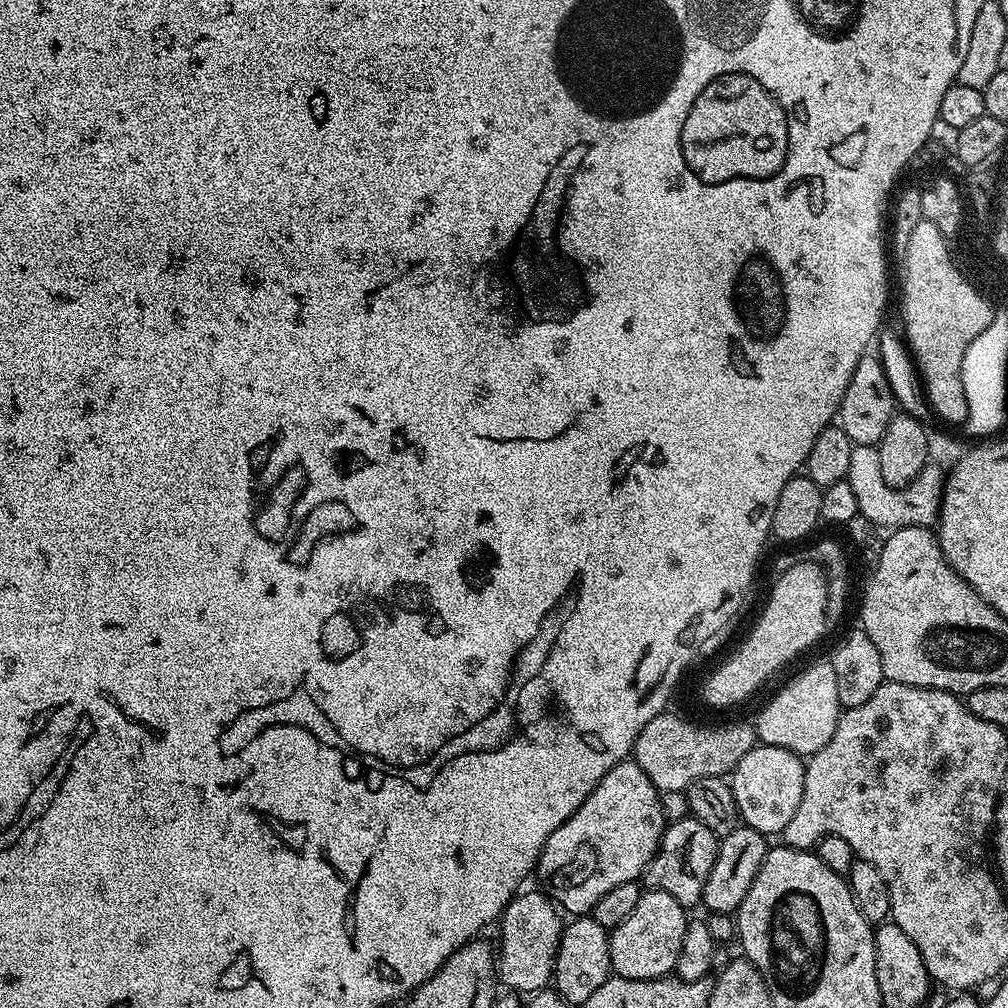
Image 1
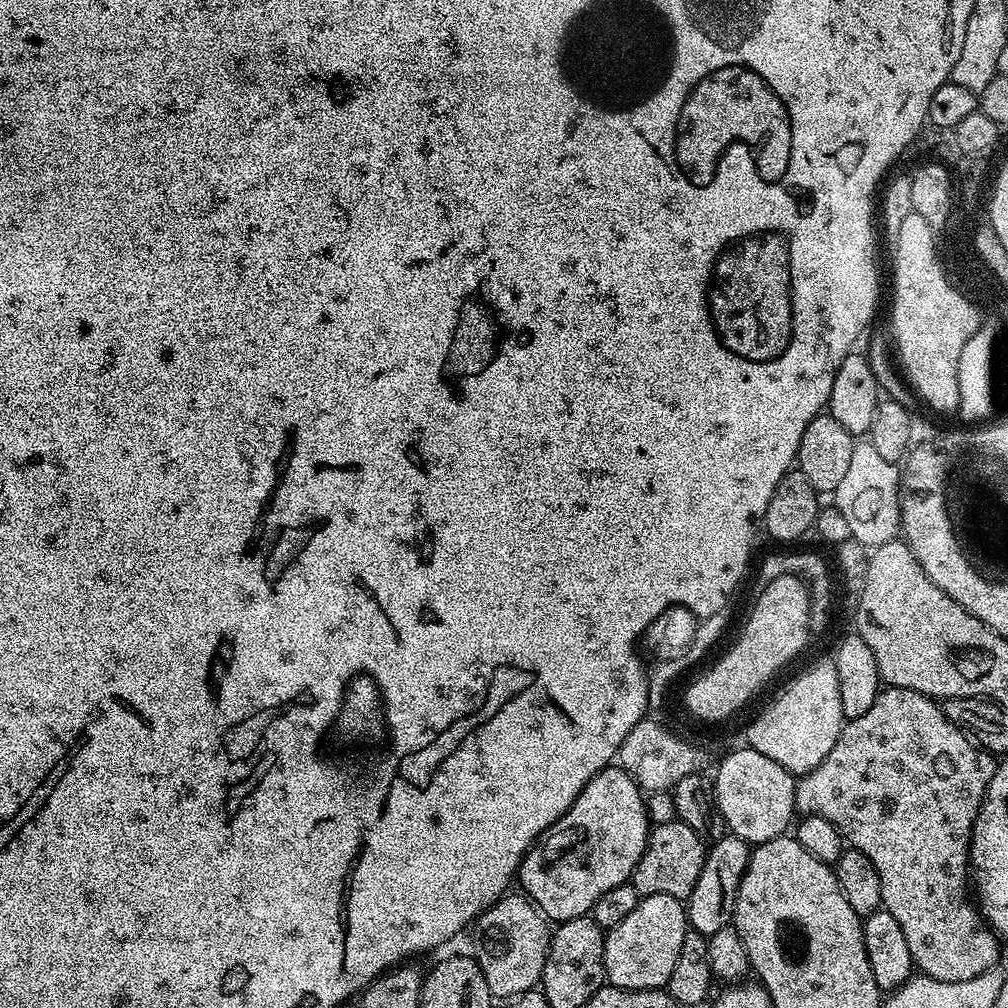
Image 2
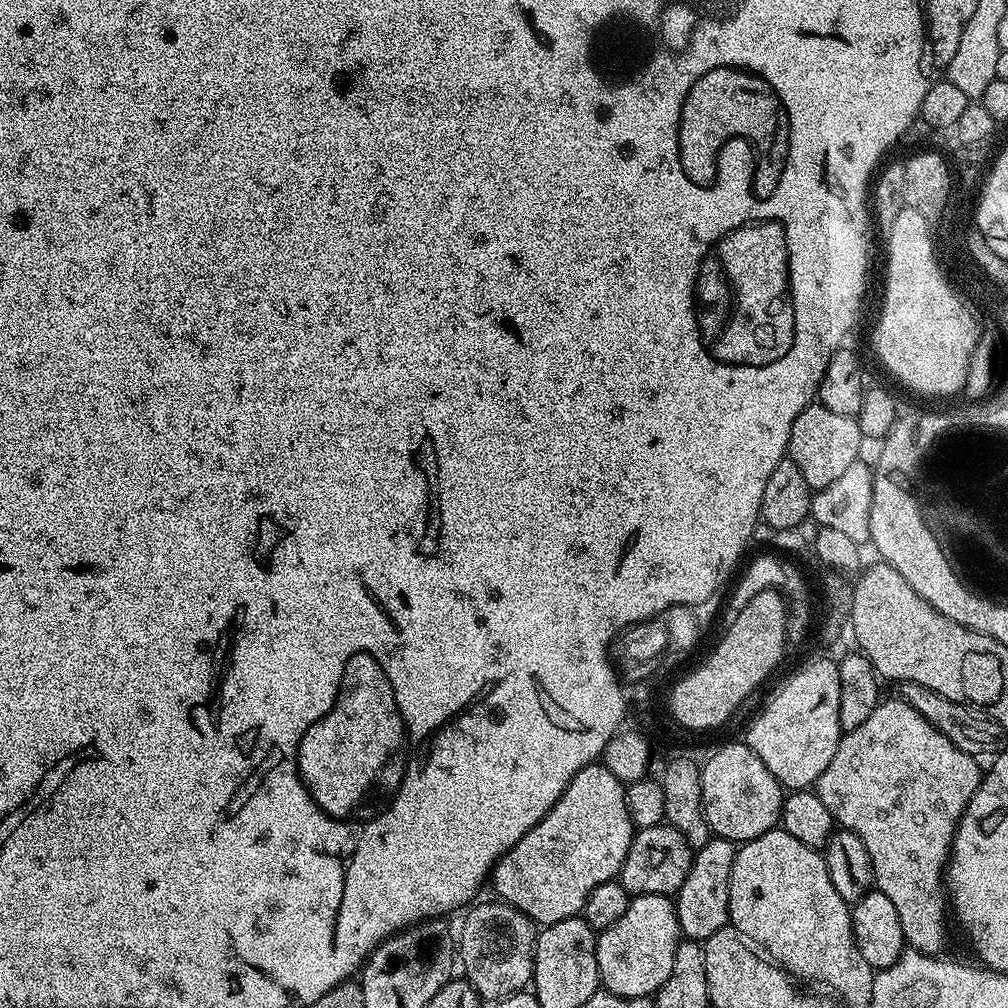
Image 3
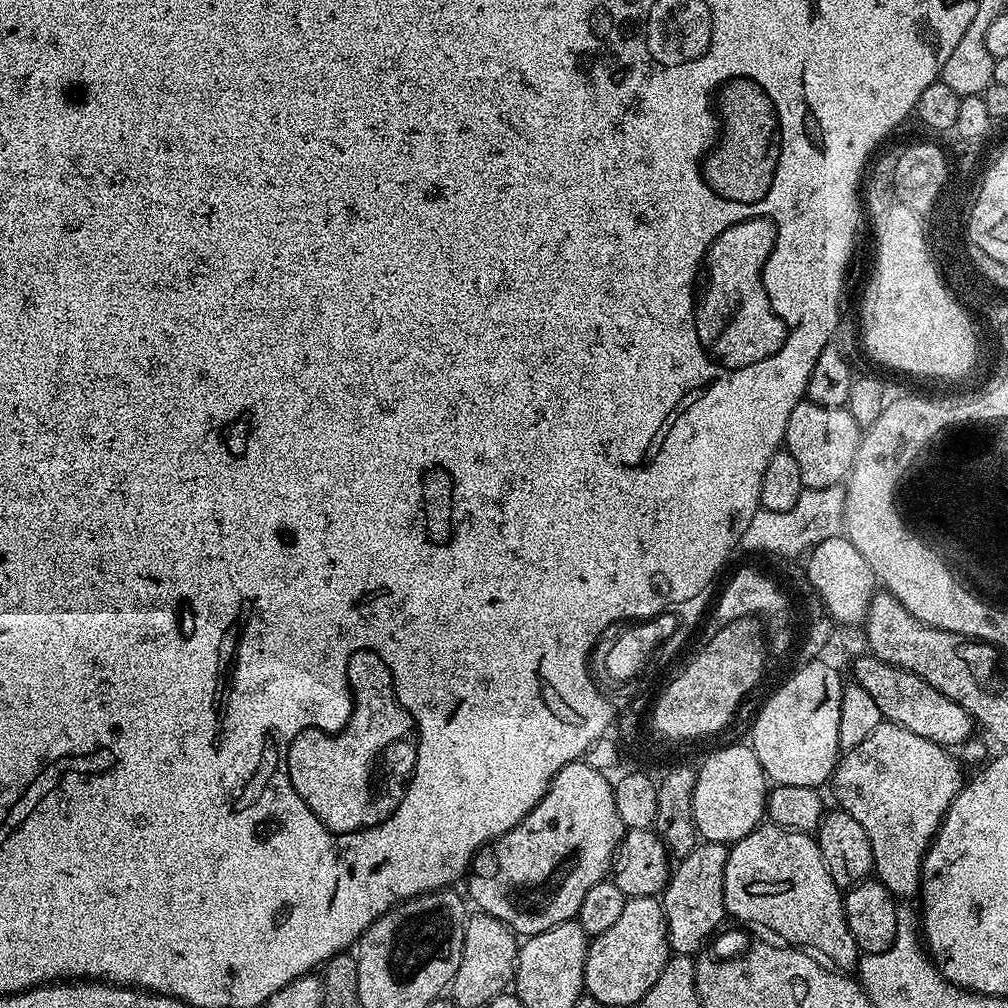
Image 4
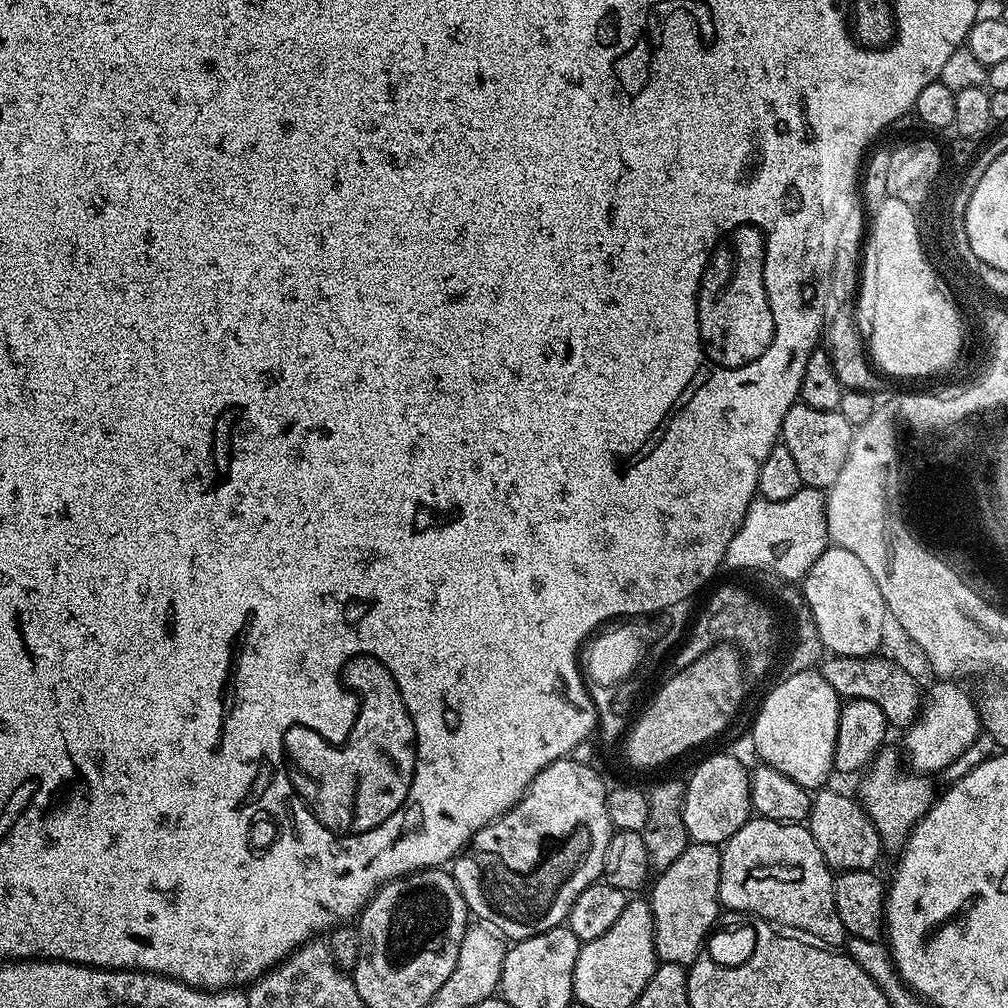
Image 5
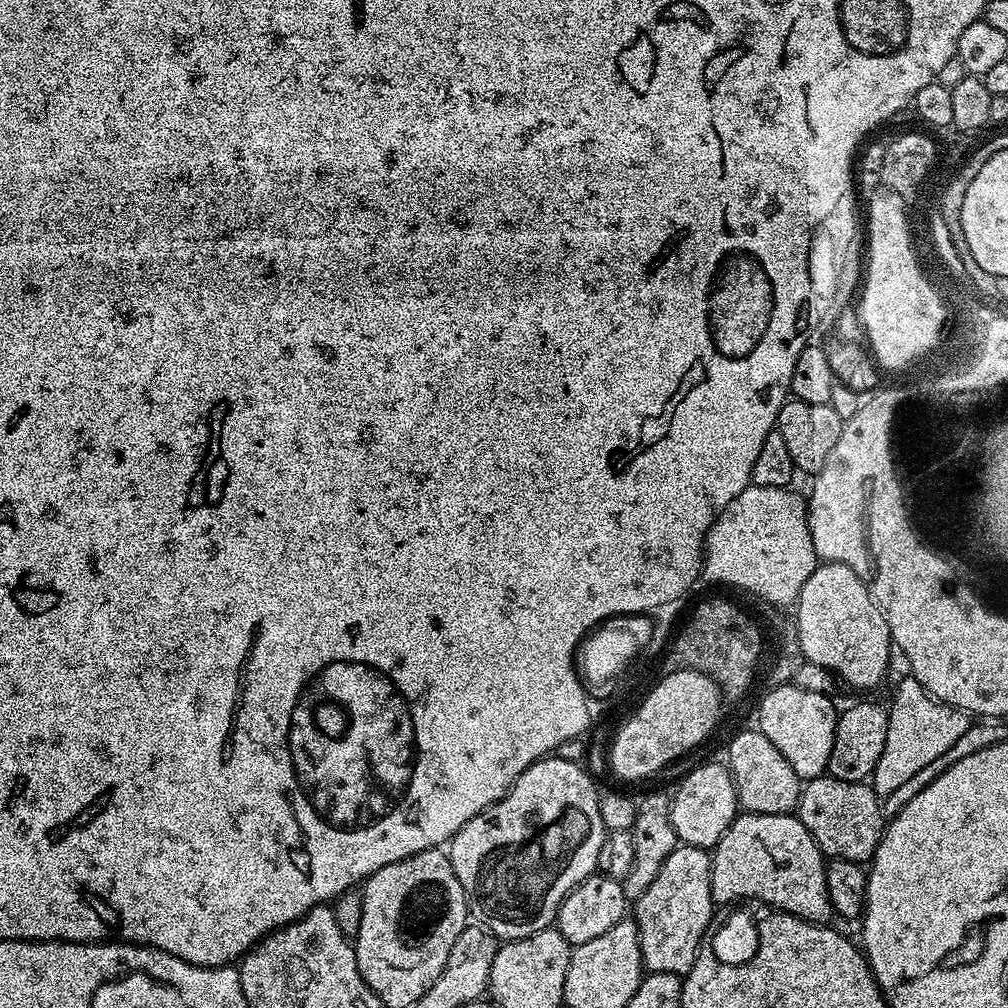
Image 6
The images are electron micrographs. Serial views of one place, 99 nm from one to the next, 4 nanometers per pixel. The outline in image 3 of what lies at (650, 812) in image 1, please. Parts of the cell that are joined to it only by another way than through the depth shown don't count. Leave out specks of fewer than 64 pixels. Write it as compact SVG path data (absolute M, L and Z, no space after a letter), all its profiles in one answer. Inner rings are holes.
M602 762L587 764L578 770L570 786L566 786L551 810L529 832L522 834L522 838L518 838L518 842L505 856L496 861L490 884L496 887L500 895L497 897L540 926L581 915L590 890L594 890L594 886L602 886L602 882L617 879L626 858L626 850L630 850L634 829L626 810L625 787L624 781L614 778L614 774L610 774Z

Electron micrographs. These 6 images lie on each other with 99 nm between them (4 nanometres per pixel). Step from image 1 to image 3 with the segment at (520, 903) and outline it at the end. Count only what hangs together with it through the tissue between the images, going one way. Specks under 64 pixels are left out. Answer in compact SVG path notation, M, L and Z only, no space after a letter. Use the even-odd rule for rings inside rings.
M473 903L463 913L464 925L460 932L458 928L458 960L464 963L463 979L471 984L481 1001L495 1002L529 987L537 929L533 921L509 904L480 903Z

